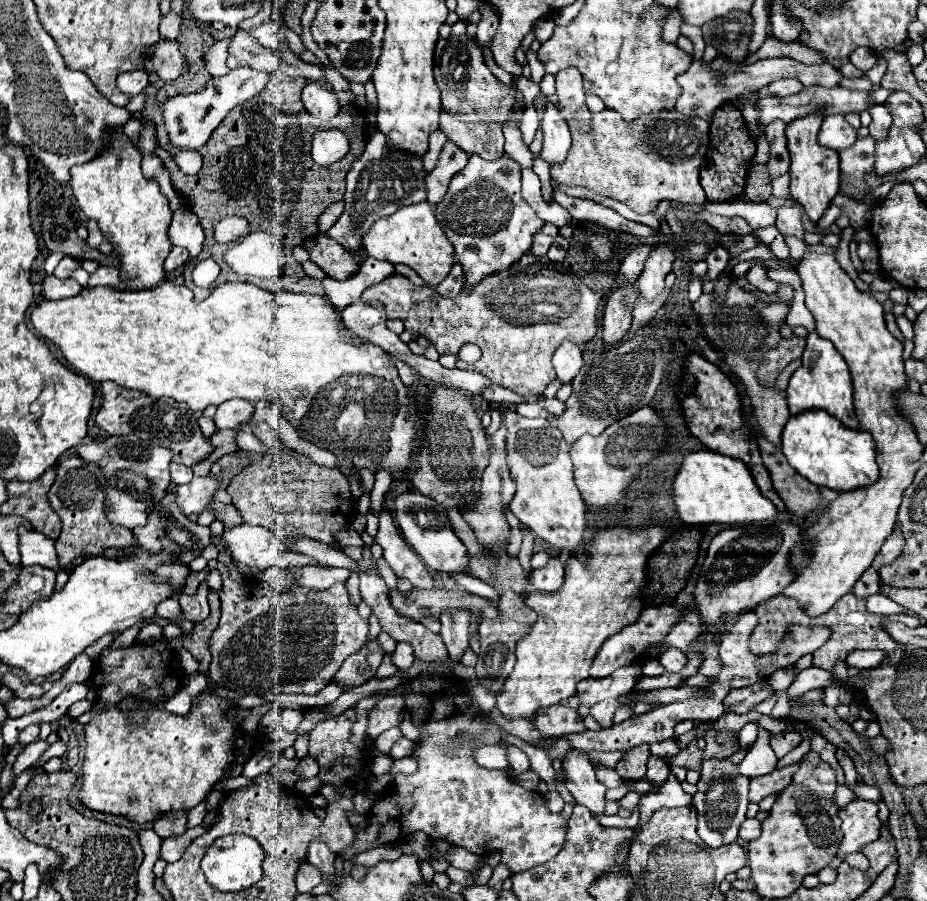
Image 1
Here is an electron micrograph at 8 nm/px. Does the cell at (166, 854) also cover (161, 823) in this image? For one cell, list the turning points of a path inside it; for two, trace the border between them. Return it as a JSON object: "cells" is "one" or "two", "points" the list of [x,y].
{"cells":"two","points":[[163,839],[168,838],[169,836],[174,836],[183,833],[185,832],[185,830],[187,830],[188,827]]}

